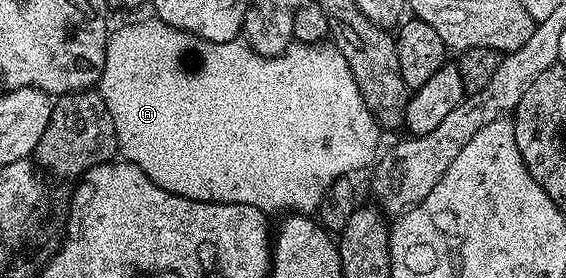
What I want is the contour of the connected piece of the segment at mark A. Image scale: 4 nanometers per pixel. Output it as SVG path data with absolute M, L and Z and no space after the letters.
M158 18L150 19L144 24L127 24L116 32L114 29L108 35L105 66L103 73L99 76L97 91L102 96L105 106L109 106L109 114L115 123L115 133L122 159L137 165L154 184L161 186L161 190L169 190L169 194L177 194L181 198L189 198L197 202L257 206L262 212L268 214L274 214L274 212L315 214L319 211L319 203L325 190L329 190L329 186L333 186L337 178L351 176L362 168L370 169L374 165L377 153L380 151L381 125L365 106L361 98L361 90L357 90L357 82L353 80L353 70L349 70L349 62L345 62L345 54L341 54L341 50L335 47L334 43L292 42L281 55L265 57L258 56L246 43L238 39L225 42L202 40L200 36L192 36L190 32L171 28Z

